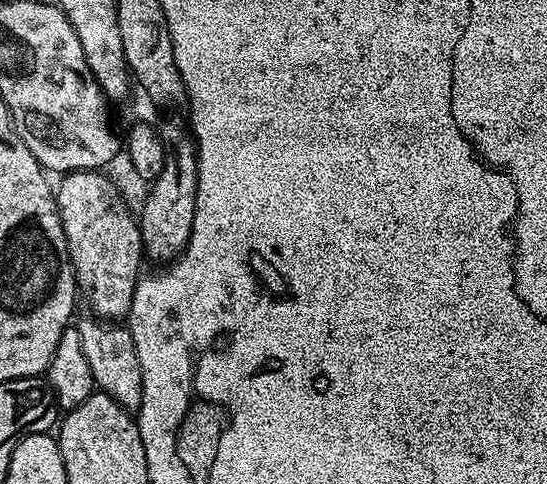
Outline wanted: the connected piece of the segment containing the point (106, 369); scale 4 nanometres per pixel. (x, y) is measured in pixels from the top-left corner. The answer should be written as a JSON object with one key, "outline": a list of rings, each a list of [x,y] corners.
{"outline":[[[88,315],[75,328],[83,339],[83,355],[87,355],[87,367],[91,367],[94,386],[100,392],[115,399],[125,409],[136,411],[143,399],[143,371],[135,351],[135,339],[124,324],[106,321],[96,315]]]}

